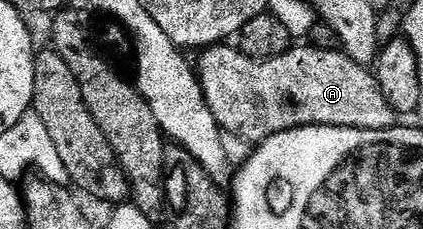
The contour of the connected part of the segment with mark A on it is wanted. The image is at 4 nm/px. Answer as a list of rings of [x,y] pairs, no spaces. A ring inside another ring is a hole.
[[[214,45],[200,52],[201,67],[196,68],[203,97],[222,132],[243,137],[250,145],[260,145],[272,135],[296,127],[358,127],[364,131],[386,131],[398,126],[399,116],[383,97],[376,74],[370,68],[351,61],[344,51],[324,51],[312,45],[294,45],[279,57],[252,59],[236,46]]]

